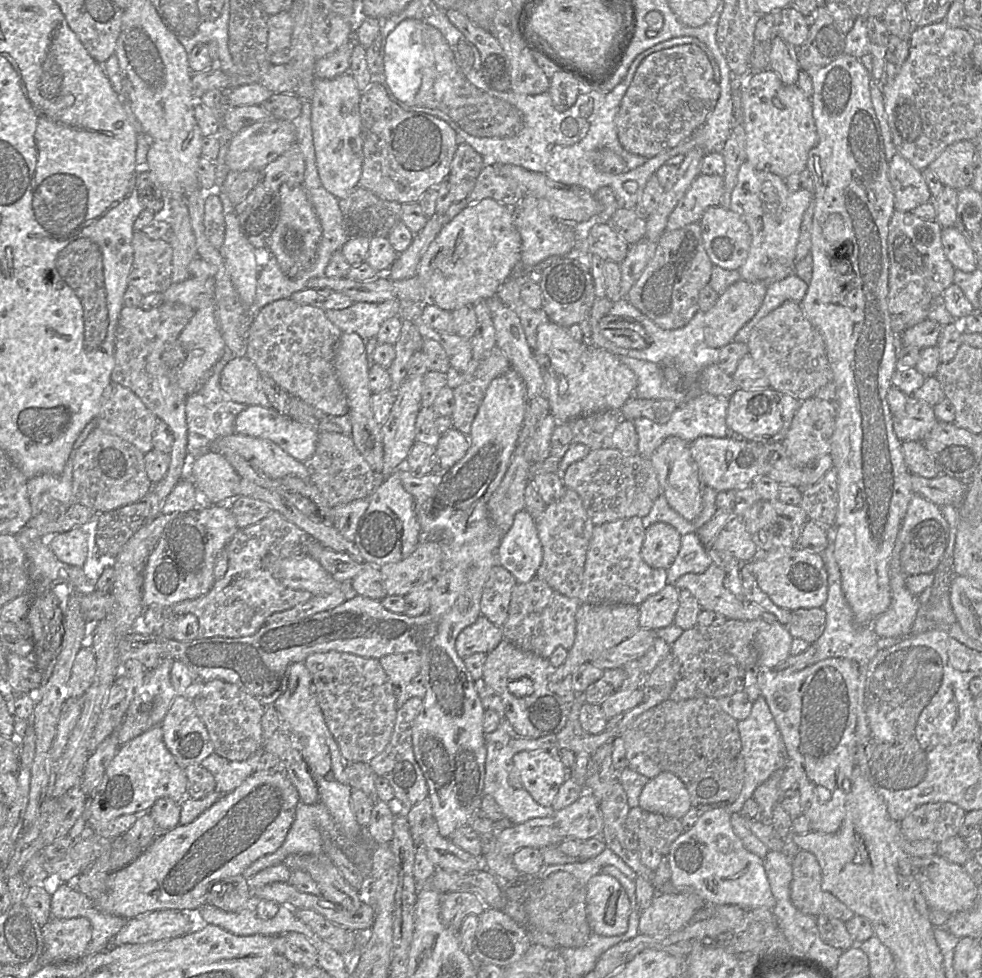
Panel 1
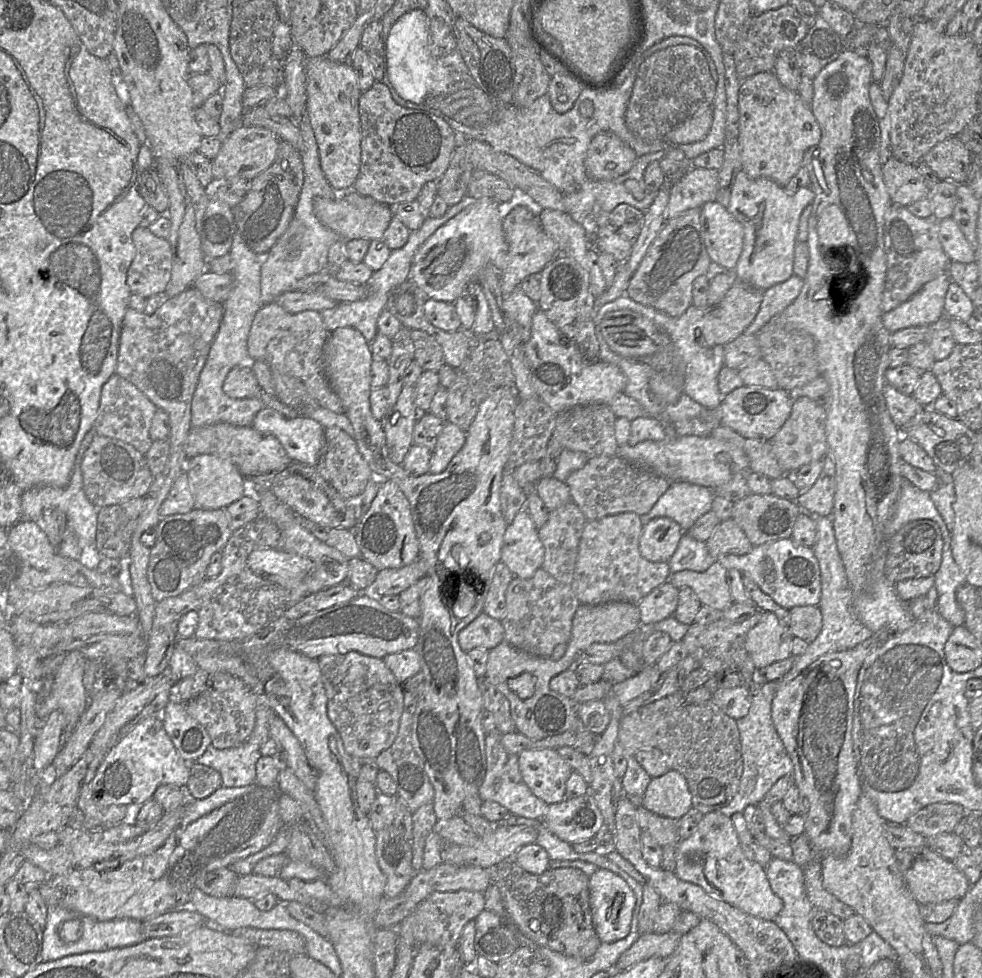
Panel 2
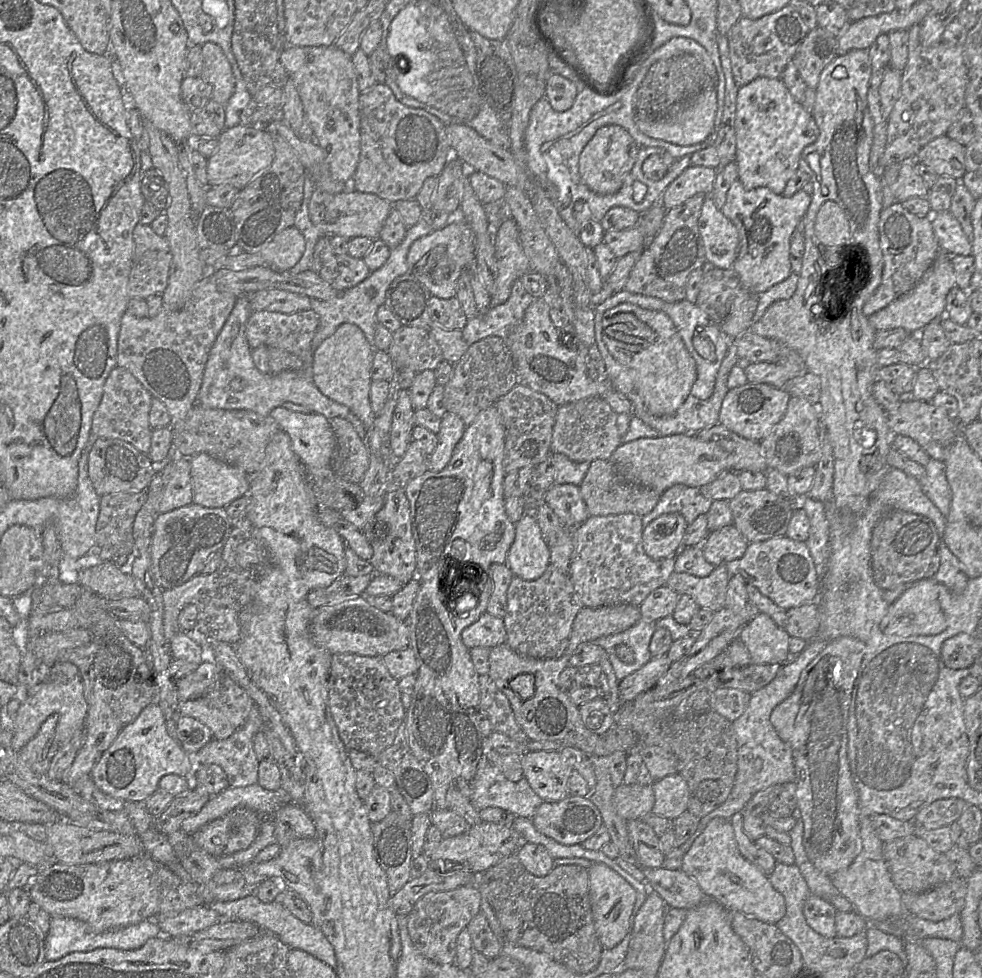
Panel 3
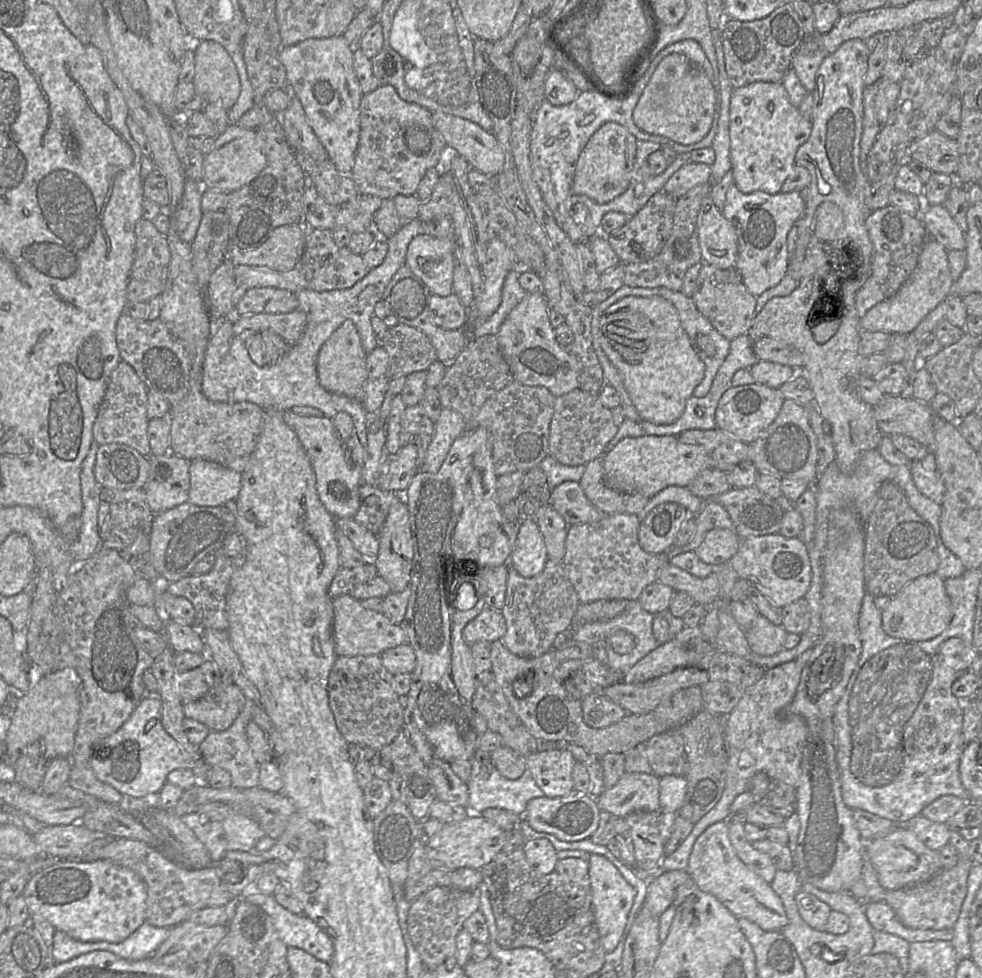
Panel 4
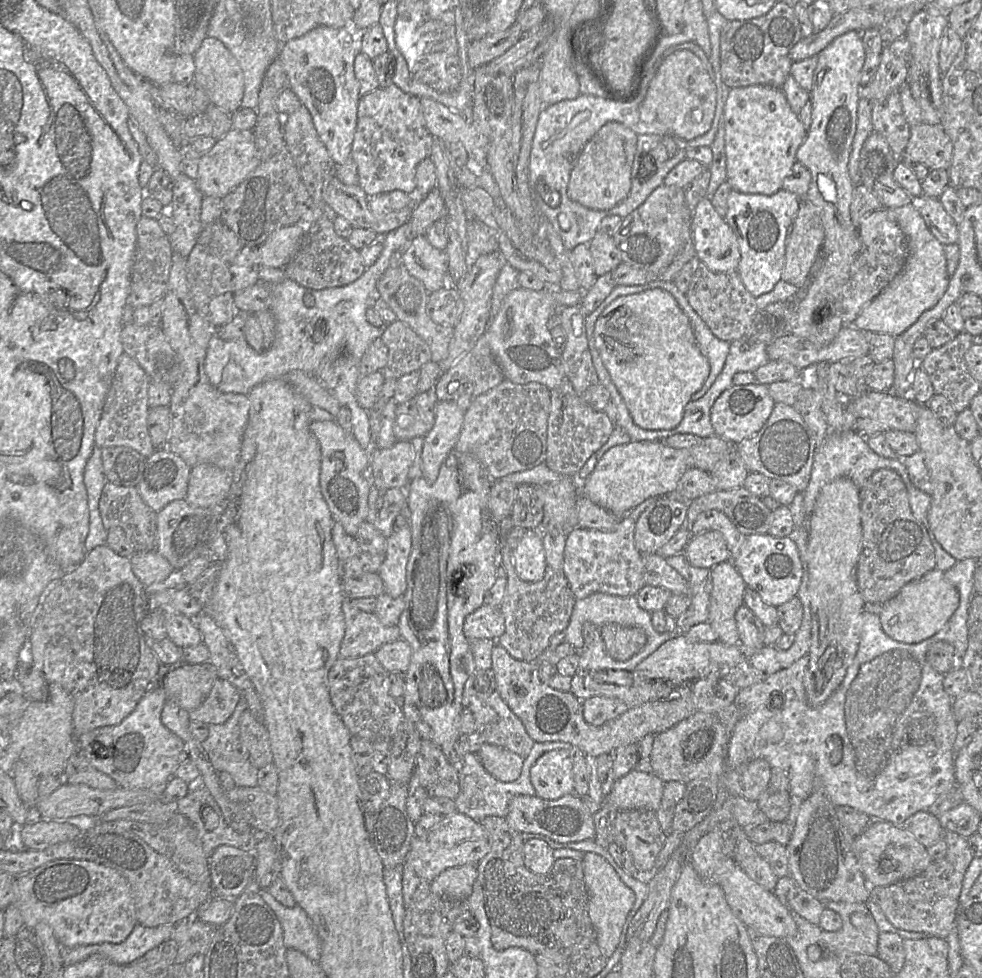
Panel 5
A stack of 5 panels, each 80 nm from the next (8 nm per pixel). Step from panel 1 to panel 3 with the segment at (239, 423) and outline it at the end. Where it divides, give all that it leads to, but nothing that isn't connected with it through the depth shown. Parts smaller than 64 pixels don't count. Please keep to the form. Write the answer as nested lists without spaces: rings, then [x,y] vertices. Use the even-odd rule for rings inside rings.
[[[283,407],[274,408],[269,416],[278,424],[281,430],[289,435],[294,452],[323,491],[323,503],[335,511],[351,508],[352,500],[343,487],[344,481],[340,480],[332,469],[337,441],[330,421],[320,414],[298,413]]]

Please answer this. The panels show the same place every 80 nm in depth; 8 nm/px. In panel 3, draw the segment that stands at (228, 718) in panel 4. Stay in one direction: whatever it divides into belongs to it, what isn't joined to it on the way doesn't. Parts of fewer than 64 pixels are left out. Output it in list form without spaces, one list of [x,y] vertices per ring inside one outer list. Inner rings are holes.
[[[219,668],[213,684],[204,695],[179,702],[179,713],[199,720],[211,730],[213,738],[222,740],[230,737],[246,723],[253,704],[254,701],[247,692],[225,670]]]

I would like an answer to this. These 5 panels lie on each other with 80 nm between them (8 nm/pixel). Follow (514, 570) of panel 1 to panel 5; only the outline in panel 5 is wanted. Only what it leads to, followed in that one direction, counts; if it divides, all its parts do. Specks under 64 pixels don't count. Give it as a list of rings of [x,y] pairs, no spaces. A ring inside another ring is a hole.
[[[527,529],[517,547],[512,550],[512,555],[516,573],[521,580],[535,583],[543,579],[547,563],[538,530]]]

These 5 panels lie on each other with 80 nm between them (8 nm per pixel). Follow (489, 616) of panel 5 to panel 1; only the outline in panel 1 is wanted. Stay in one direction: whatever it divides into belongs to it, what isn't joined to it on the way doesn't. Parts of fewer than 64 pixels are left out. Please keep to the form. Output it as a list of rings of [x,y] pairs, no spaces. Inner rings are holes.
[[[482,614],[470,626],[464,628],[455,642],[455,649],[461,659],[474,653],[488,654],[504,639],[502,629]]]

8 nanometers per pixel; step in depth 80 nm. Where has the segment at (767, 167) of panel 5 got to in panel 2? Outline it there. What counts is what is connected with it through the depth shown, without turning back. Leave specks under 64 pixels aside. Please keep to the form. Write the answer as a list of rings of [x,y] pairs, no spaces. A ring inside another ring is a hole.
[[[761,72],[741,81],[738,108],[738,143],[742,170],[753,179],[767,178],[784,188],[802,167],[804,153],[809,148],[818,145],[821,140],[821,130],[811,107],[803,103],[798,92],[785,88],[773,72]]]

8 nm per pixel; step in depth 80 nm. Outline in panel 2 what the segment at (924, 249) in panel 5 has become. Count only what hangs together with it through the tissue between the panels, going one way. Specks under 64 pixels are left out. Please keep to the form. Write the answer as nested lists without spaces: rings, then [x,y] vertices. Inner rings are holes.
[[[943,274],[926,283],[922,289],[906,302],[882,315],[882,323],[890,333],[909,327],[929,326],[944,315],[945,296],[950,283],[949,274]]]

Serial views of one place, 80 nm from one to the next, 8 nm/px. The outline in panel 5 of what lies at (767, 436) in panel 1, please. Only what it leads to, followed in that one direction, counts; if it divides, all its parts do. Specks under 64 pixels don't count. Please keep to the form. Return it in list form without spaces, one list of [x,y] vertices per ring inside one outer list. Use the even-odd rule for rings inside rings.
[[[760,383],[733,384],[719,396],[711,409],[711,423],[715,434],[732,444],[738,444],[762,429],[775,404],[769,393],[768,385]]]

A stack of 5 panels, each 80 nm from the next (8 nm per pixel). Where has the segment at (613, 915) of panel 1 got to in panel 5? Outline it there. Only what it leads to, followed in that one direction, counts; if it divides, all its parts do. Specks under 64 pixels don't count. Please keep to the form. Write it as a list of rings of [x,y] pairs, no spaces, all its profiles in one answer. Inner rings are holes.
[[[586,852],[583,860],[584,880],[588,892],[588,912],[597,934],[598,945],[608,959],[619,945],[622,929],[635,902],[635,893],[602,856]]]

